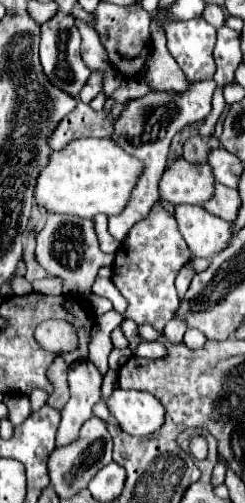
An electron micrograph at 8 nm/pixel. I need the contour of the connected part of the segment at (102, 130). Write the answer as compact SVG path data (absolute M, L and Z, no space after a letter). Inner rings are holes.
M81 103L59 123L59 127L53 131L49 145L53 149L63 149L67 143L83 137L111 137L113 135L113 123L119 119L123 111L123 103L115 105L109 115L105 111L93 111L89 105Z

